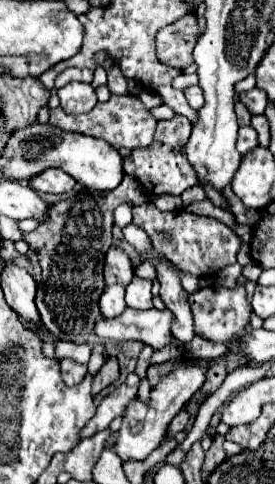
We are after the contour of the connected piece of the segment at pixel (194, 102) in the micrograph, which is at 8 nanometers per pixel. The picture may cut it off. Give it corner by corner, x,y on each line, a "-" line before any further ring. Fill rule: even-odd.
199,85
187,87
183,93
185,93
185,97
187,97
189,105
191,105
195,111
199,111
199,109
205,105
205,95
201,93
201,87
199,87

